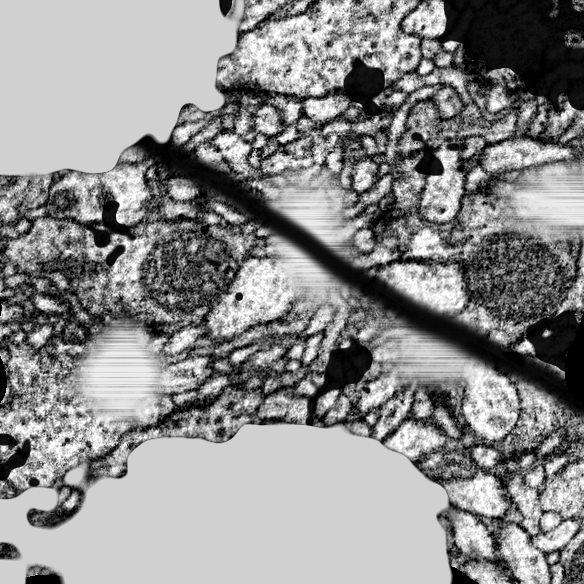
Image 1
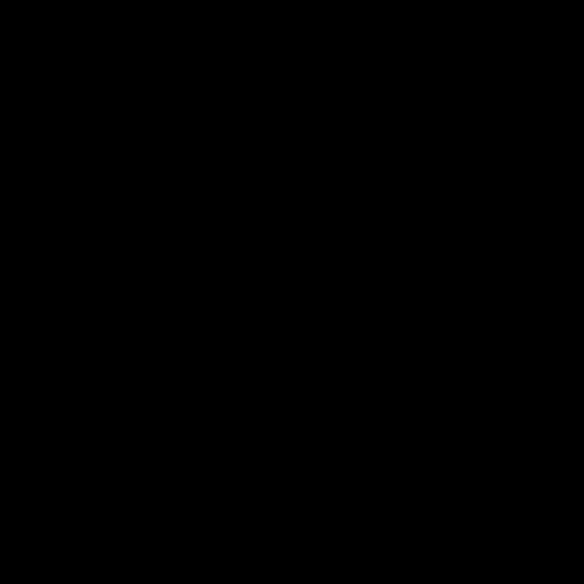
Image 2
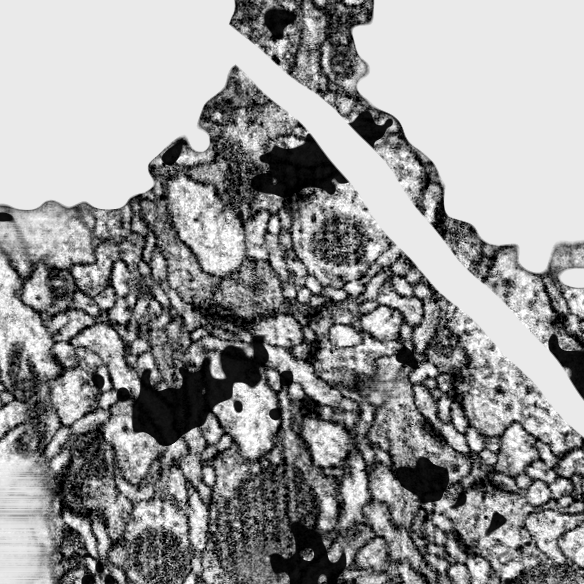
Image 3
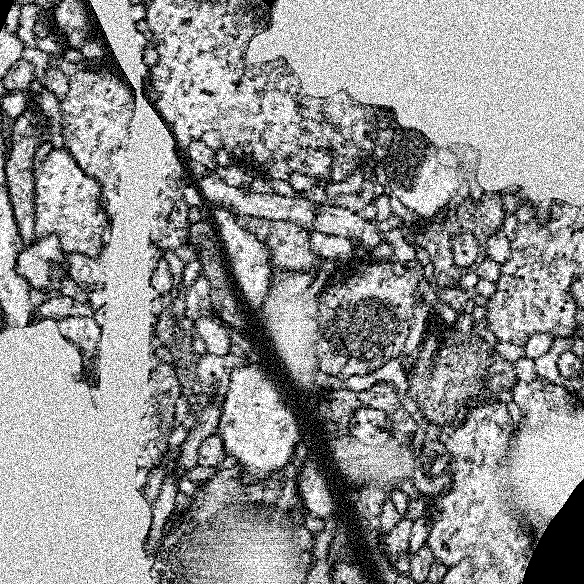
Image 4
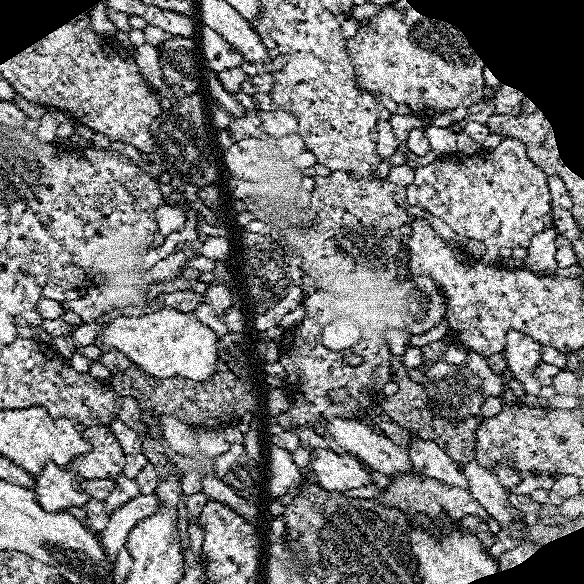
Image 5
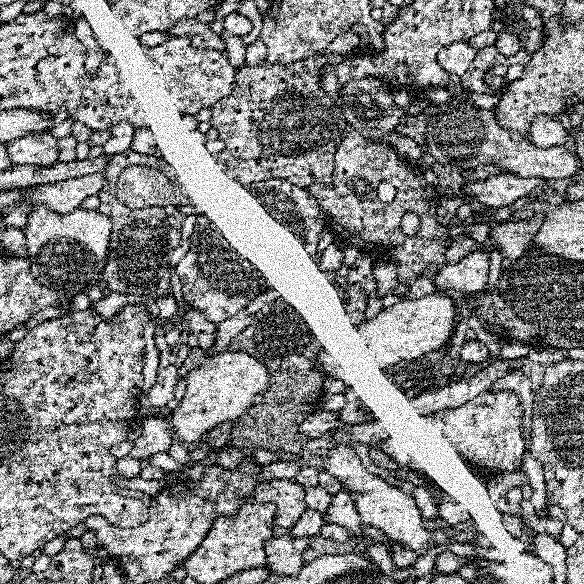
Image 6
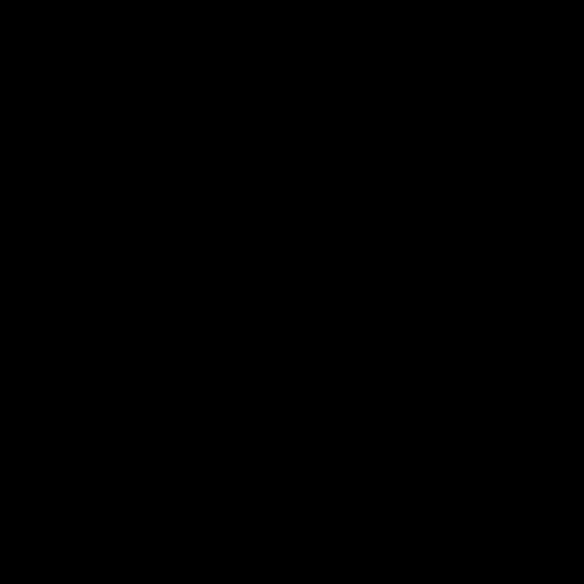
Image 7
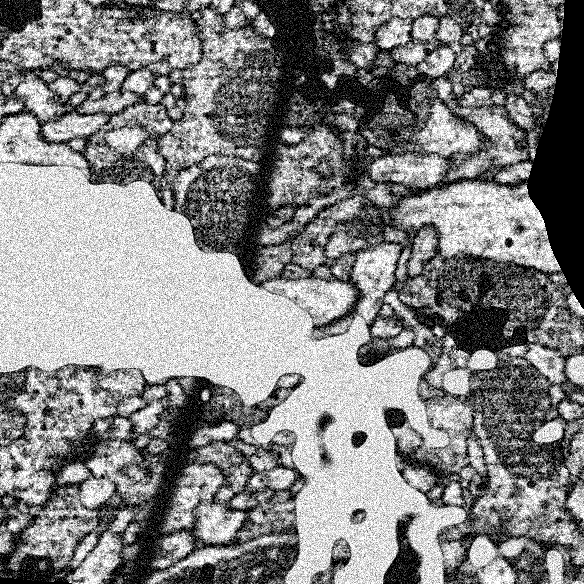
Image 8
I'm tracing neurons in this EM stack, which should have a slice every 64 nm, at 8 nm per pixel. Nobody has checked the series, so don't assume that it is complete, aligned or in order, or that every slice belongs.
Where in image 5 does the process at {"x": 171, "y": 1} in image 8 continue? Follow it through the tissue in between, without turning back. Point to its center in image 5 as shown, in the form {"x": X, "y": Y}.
{"x": 386, "y": 144}

